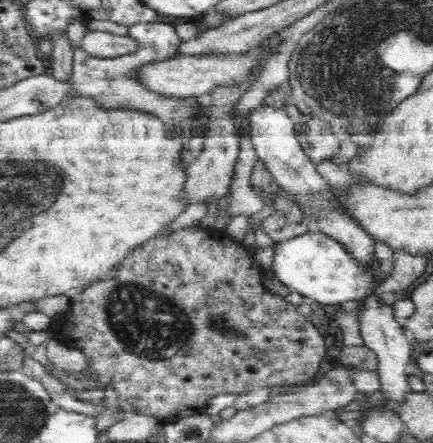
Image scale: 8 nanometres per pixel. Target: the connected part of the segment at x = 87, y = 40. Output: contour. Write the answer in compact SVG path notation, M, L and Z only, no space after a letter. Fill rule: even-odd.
M82 31L79 48L83 55L96 58L114 58L137 50L137 42L129 36L106 31Z

